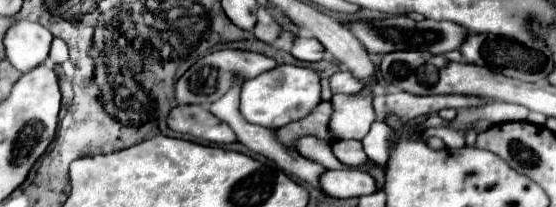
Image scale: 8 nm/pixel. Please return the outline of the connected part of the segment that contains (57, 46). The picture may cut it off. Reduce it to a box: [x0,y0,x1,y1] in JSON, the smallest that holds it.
[50,39,68,65]

